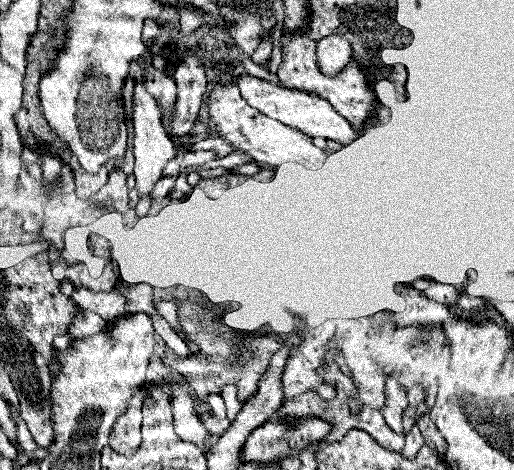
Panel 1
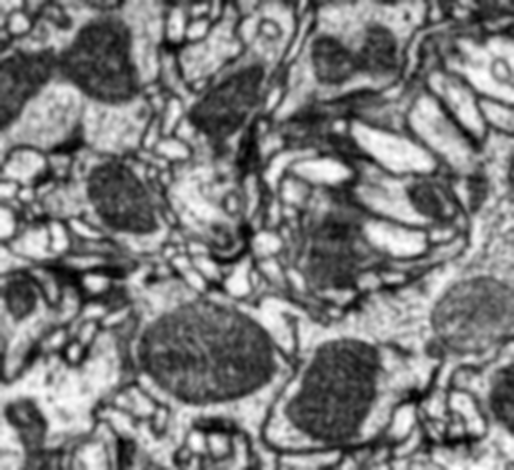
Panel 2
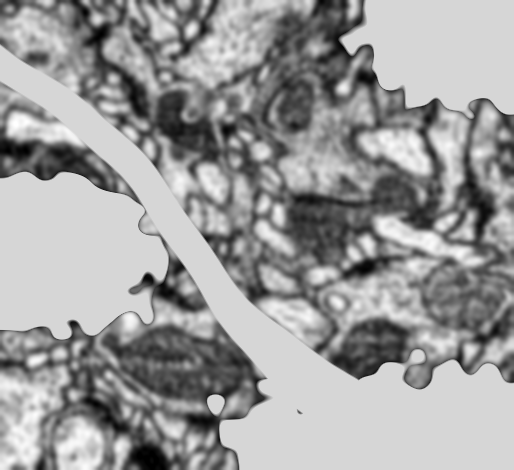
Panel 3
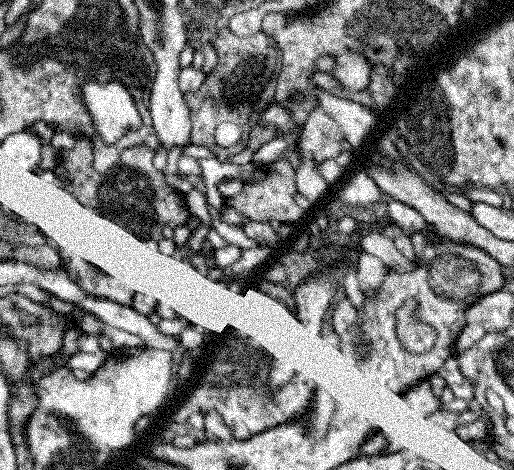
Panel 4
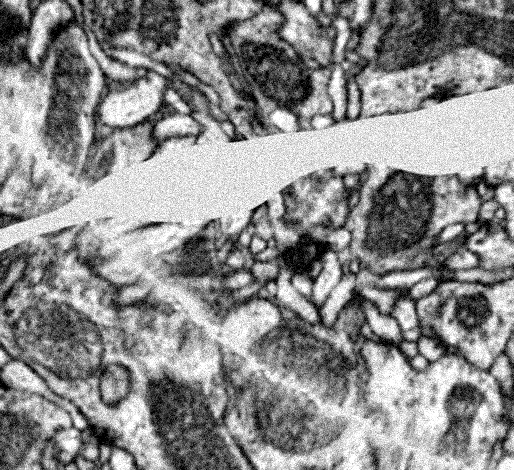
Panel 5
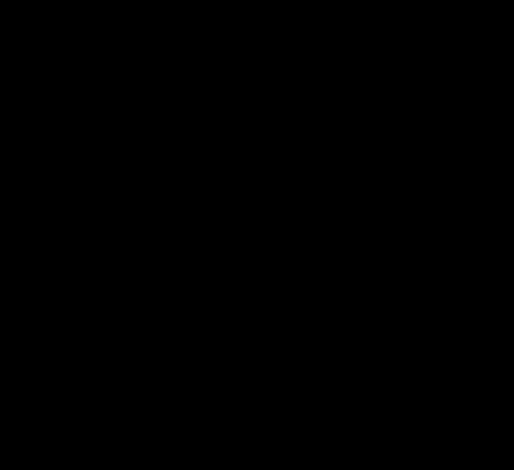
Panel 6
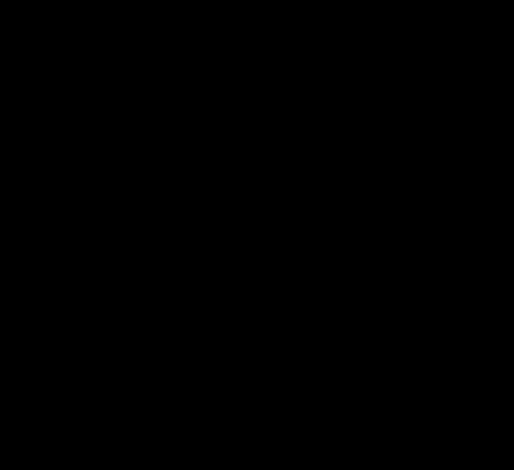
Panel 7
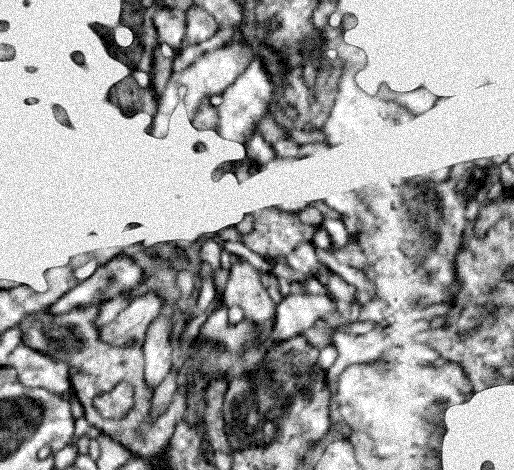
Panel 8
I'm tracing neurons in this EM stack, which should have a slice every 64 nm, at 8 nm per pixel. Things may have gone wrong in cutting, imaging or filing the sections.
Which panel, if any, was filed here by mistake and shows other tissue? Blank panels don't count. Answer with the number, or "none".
none

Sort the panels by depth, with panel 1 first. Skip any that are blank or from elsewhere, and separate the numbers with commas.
1, 8, 4, 5, 2, 3

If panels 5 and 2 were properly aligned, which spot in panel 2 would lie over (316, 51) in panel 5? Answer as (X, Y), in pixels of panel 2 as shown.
(198, 69)

